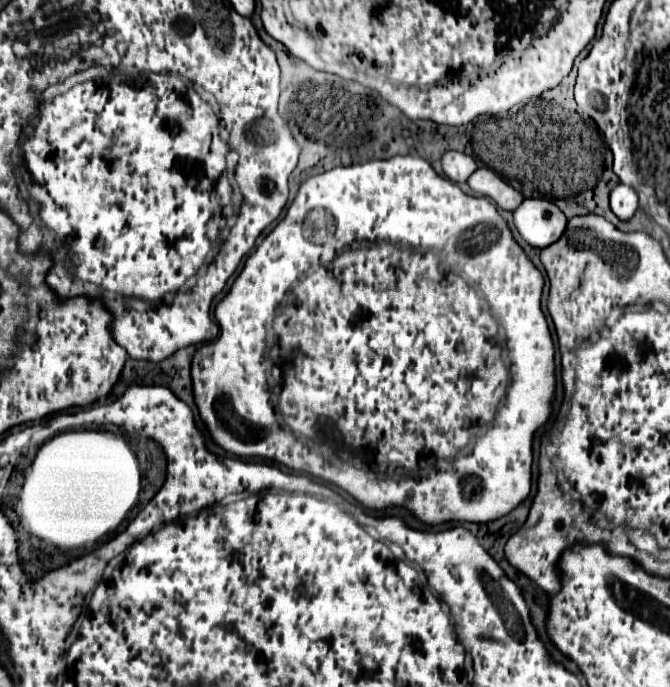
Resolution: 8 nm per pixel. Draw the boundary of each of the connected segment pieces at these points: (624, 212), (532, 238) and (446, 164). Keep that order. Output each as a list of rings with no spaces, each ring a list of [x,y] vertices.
[[[618,184],[610,194],[610,204],[612,204],[612,212],[620,220],[630,220],[638,210],[638,196],[630,186]]]
[[[526,198],[514,210],[514,224],[520,236],[536,248],[554,244],[566,230],[566,216],[562,210],[548,200]]]
[[[446,152],[442,156],[442,168],[444,168],[444,174],[452,182],[466,182],[478,166],[476,166],[474,158],[464,152]]]

